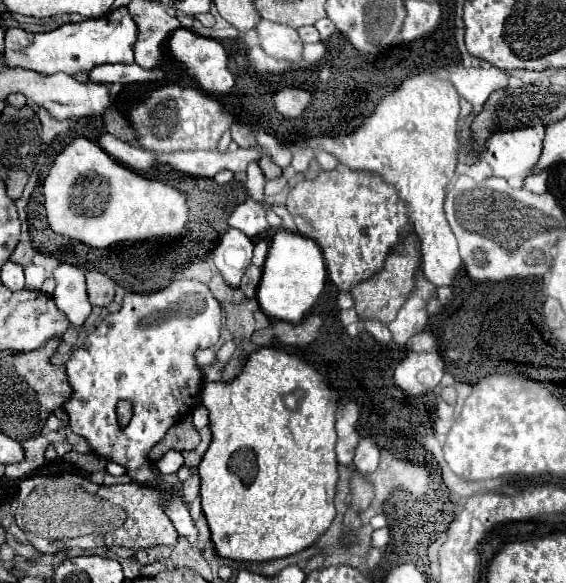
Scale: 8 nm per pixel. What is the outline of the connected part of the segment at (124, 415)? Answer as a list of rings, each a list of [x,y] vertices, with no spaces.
[[[120,401],[117,406],[119,425],[124,428],[129,423],[132,416],[132,405],[128,401]]]

